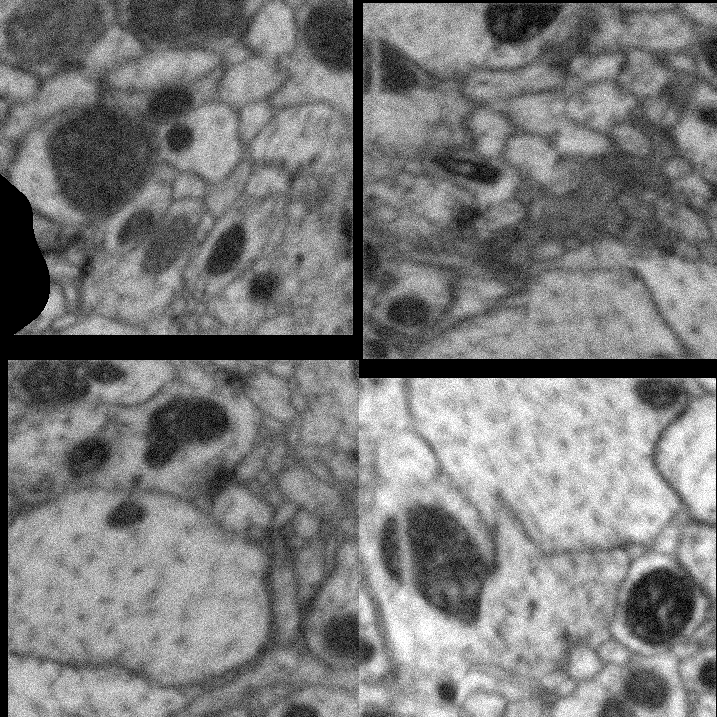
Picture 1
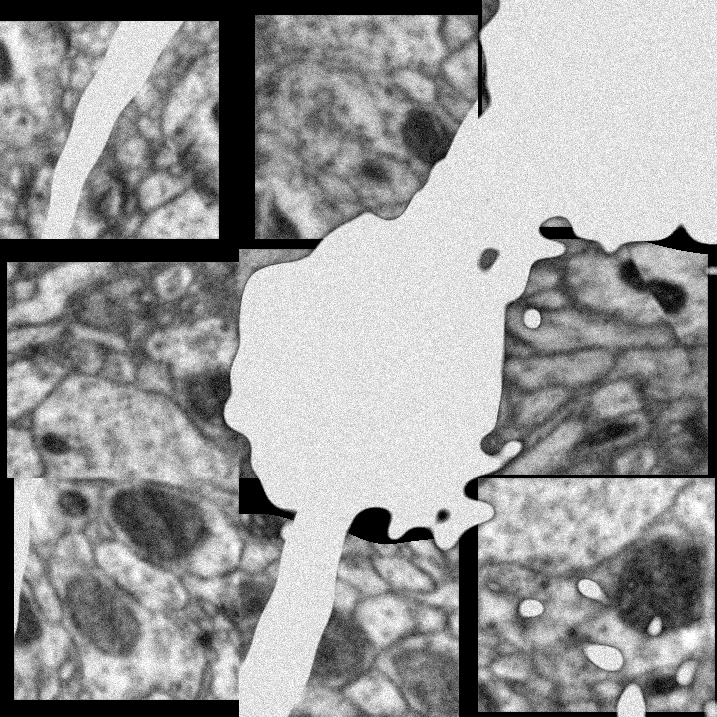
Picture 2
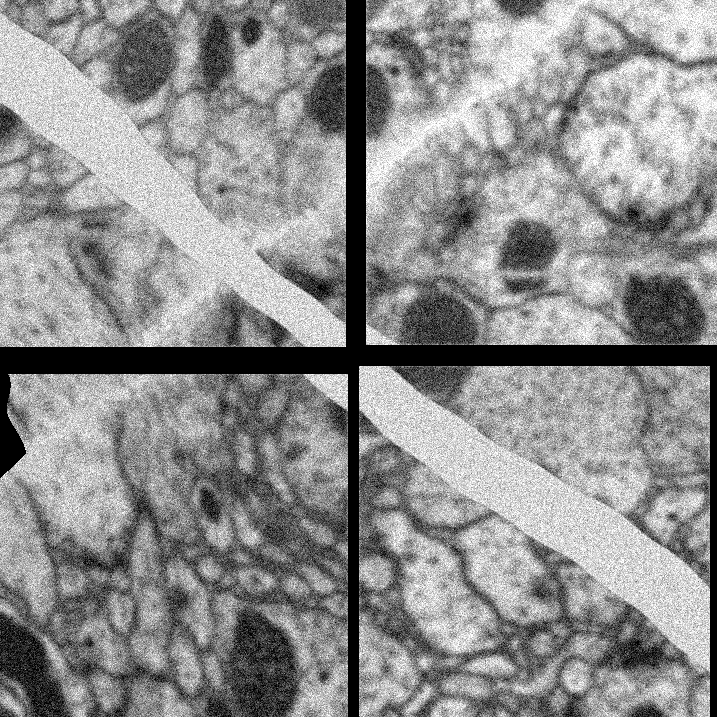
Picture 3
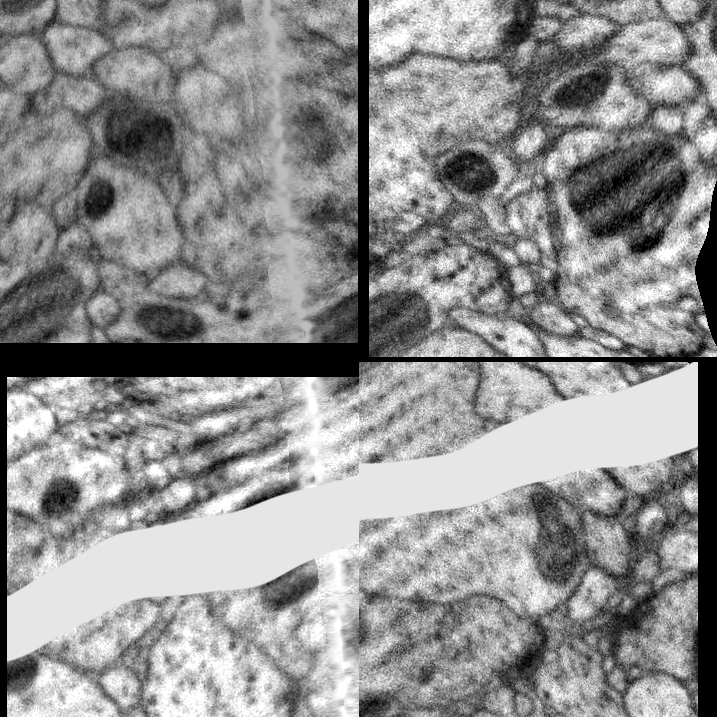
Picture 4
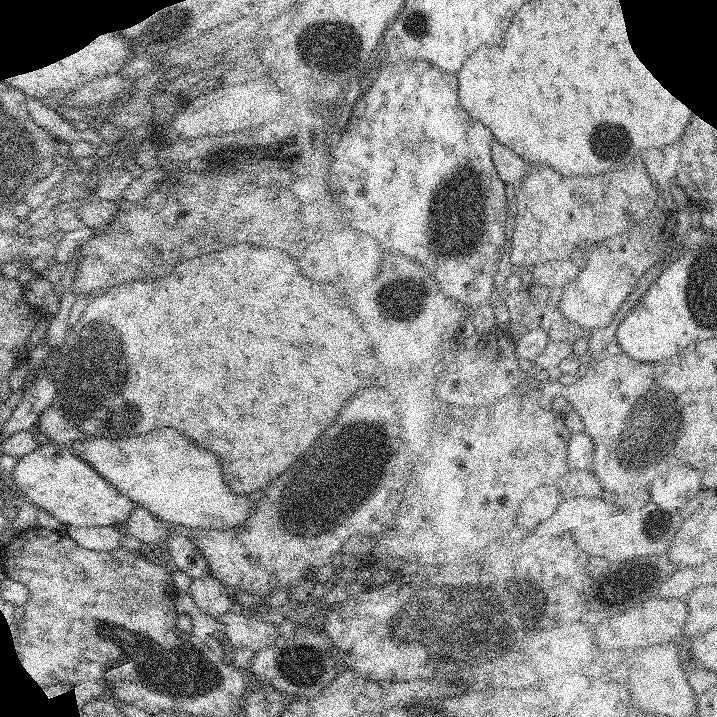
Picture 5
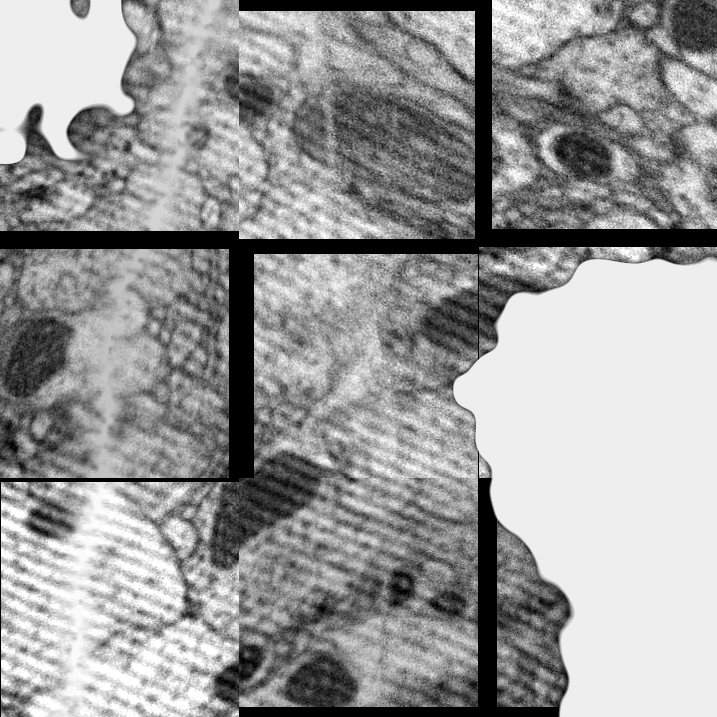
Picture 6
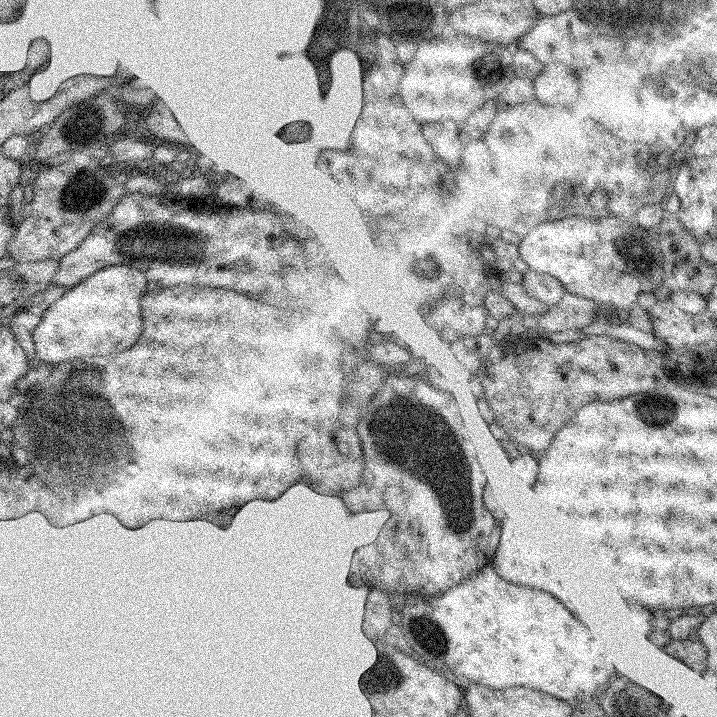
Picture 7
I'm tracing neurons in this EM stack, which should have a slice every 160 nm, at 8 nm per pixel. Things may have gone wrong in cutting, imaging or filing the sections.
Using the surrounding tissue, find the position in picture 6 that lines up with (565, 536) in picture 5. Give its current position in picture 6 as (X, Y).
(260, 168)

